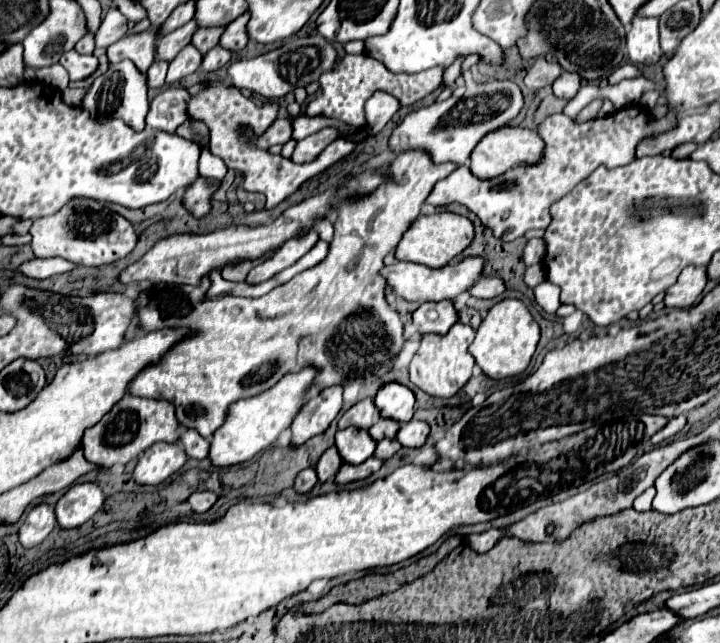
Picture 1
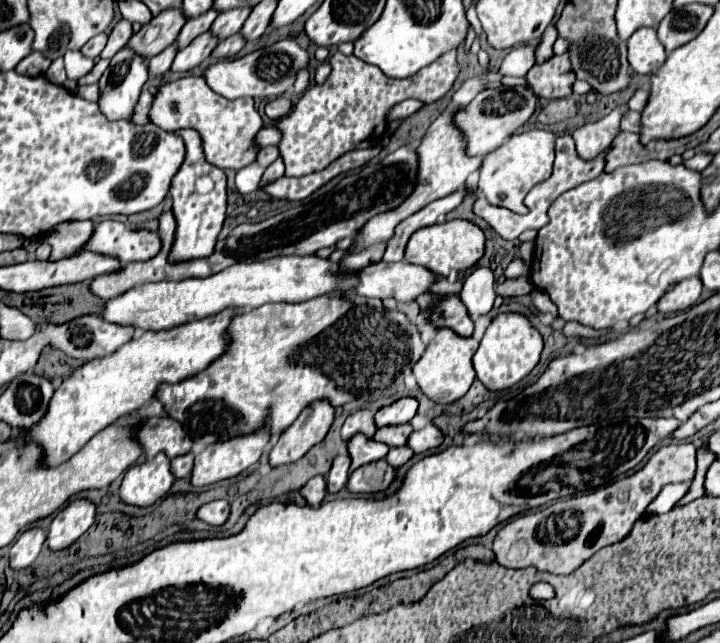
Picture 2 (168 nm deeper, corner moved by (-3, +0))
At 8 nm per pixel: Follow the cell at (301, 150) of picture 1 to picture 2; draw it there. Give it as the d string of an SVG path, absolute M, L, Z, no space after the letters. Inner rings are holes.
M455 50L441 54L435 62L409 78L389 78L379 68L365 64L357 56L345 56L341 52L331 54L329 64L333 66L329 78L323 84L309 86L297 106L273 122L273 126L281 132L277 148L285 162L285 176L299 178L321 172L345 152L379 144L387 130L387 114L395 104L407 98L415 98L425 104L435 102L451 90L459 74Z

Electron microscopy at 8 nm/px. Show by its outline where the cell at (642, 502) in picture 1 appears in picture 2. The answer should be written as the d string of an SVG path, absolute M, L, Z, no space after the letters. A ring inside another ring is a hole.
M671 484L659 492L659 498L651 502L647 514L663 514L669 512L685 494L689 492L689 484Z

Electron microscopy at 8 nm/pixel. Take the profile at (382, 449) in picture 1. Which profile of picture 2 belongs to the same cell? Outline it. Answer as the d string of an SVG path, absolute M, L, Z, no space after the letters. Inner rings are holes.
M401 446L401 448L391 448L385 460L387 460L393 468L399 468L399 466L403 466L407 460L411 460L411 456L413 456L413 450L411 450L409 446Z

